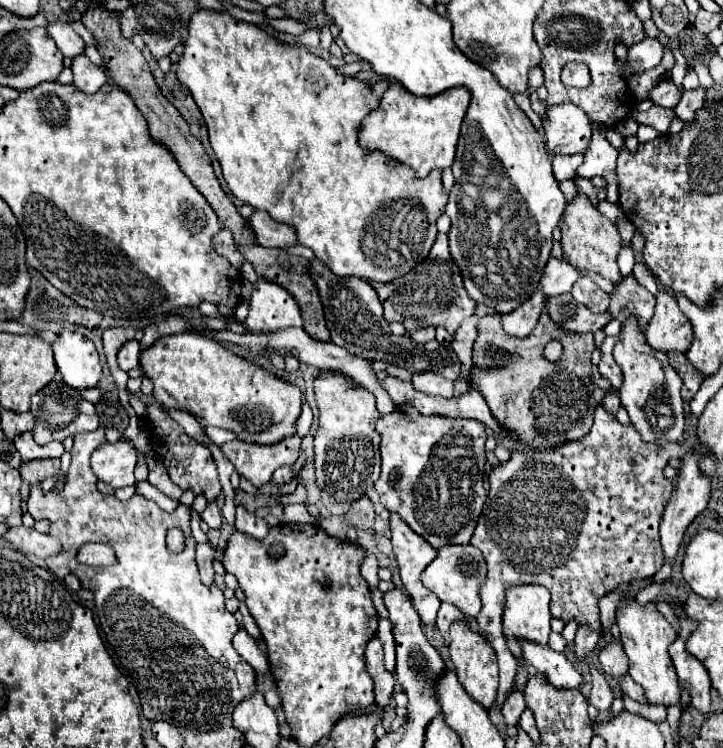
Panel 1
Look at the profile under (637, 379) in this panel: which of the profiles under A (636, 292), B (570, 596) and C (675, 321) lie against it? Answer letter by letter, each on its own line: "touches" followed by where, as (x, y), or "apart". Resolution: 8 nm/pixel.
A: touches (636, 322)
B: touches (647, 442)
C: touches (652, 346)

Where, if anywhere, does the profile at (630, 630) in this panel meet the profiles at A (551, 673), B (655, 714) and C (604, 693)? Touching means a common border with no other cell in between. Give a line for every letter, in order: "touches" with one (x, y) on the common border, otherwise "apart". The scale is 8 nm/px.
A: apart
B: touches (657, 705)
C: apart

